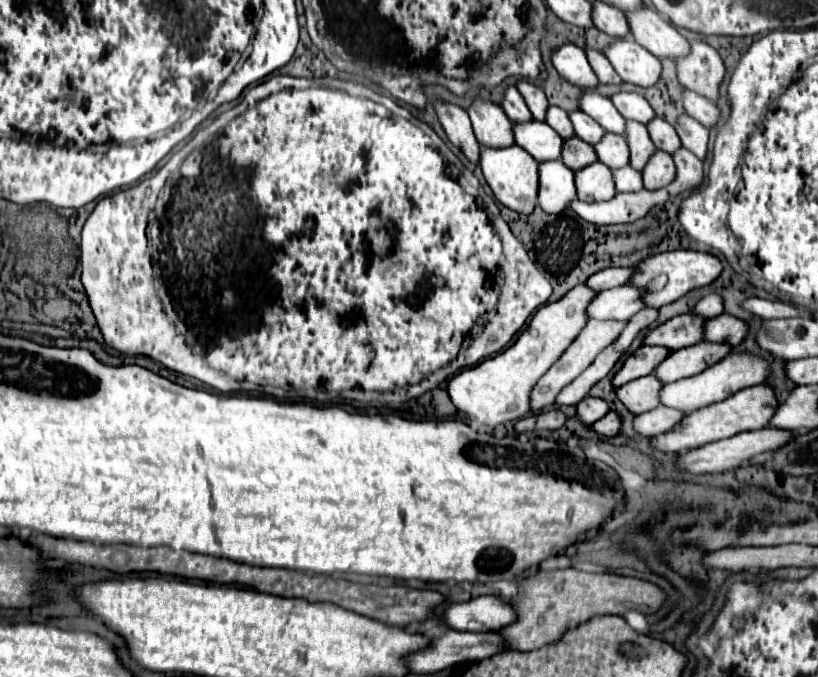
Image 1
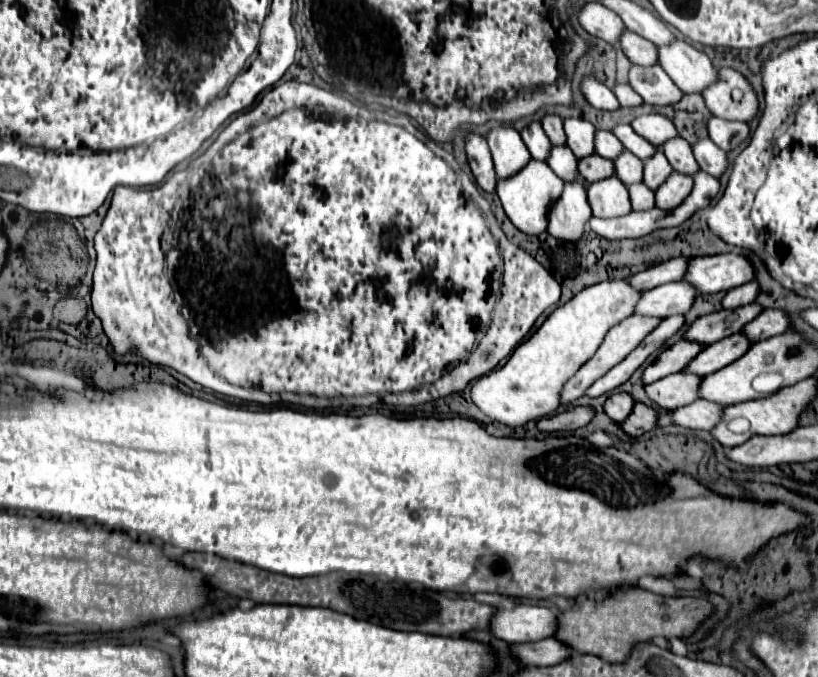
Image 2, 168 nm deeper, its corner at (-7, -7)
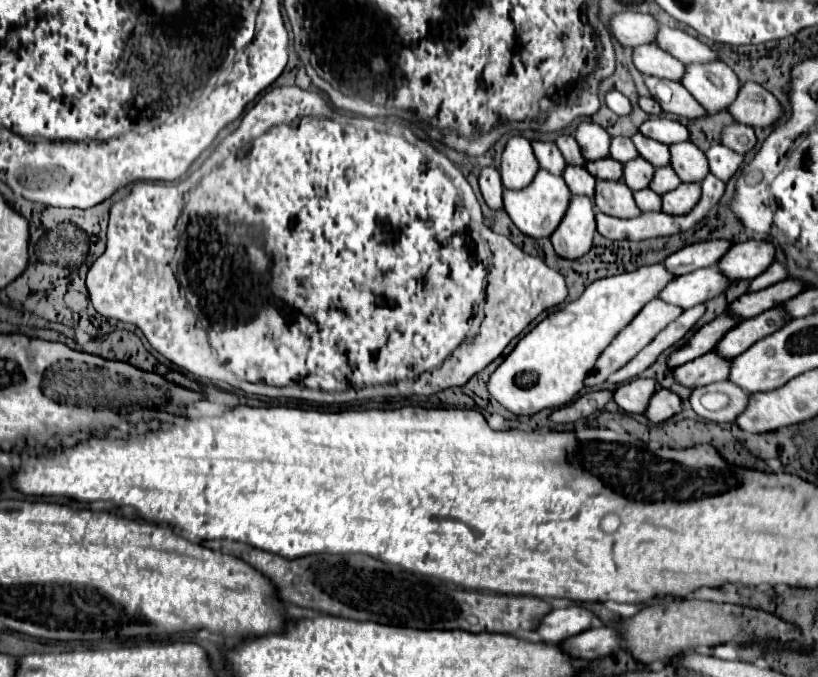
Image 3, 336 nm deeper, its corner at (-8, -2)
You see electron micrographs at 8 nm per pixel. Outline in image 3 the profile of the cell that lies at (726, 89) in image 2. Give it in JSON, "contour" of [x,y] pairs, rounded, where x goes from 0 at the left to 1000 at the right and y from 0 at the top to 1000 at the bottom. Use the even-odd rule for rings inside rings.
{"contour":[[[912,121],[905,127],[905,136],[897,154],[890,157],[890,165],[897,177],[917,186],[941,186],[956,171],[956,160],[951,148],[941,139],[941,151],[936,151],[936,133],[924,121]]]}

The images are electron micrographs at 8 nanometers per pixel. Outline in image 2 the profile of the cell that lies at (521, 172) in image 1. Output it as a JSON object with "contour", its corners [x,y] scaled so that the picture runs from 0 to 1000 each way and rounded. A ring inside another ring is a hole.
{"contour":[[[649,235],[647,244],[639,247],[639,253],[634,253],[632,258],[608,267],[608,288],[612,294],[612,303],[620,315],[620,321],[634,341],[639,341],[644,347],[661,347],[669,341],[669,332],[671,332],[669,315],[671,315],[674,297],[683,294],[688,273],[691,273],[691,267],[683,264],[681,258],[676,258],[676,250],[666,238]]]}

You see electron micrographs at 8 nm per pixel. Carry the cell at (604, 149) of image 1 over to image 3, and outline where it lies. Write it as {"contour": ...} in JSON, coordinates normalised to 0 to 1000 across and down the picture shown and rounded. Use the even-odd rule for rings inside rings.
{"contour":[[[785,230],[763,242],[763,269],[773,284],[790,278],[795,272],[797,257],[800,257],[800,245],[795,245],[795,239],[790,239]]]}

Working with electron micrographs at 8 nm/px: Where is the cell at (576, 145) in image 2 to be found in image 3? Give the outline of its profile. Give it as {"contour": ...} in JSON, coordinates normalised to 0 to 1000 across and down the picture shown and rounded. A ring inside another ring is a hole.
{"contour":[[[711,177],[711,180],[704,186],[702,204],[707,207],[709,222],[711,222],[711,230],[714,230],[716,239],[719,239],[719,236],[731,236],[731,233],[746,230],[746,225],[743,225],[746,201],[743,201],[743,195],[736,192],[736,186],[731,186],[729,180]]]}

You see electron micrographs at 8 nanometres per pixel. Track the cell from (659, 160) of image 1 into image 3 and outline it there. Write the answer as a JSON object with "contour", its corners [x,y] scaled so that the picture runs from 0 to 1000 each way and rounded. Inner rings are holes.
{"contour":[[[834,269],[829,278],[809,287],[809,310],[814,316],[839,316],[853,298],[856,272],[851,269]]]}

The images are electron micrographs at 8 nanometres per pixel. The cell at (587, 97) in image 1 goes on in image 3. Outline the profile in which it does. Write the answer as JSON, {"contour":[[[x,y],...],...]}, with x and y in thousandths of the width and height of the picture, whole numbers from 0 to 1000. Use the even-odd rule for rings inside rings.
{"contour":[[[782,195],[773,201],[773,210],[775,210],[780,227],[785,233],[790,233],[797,245],[804,248],[804,245],[814,245],[819,239],[819,225],[817,225],[817,216],[814,213],[802,210],[797,204],[790,204]]]}

